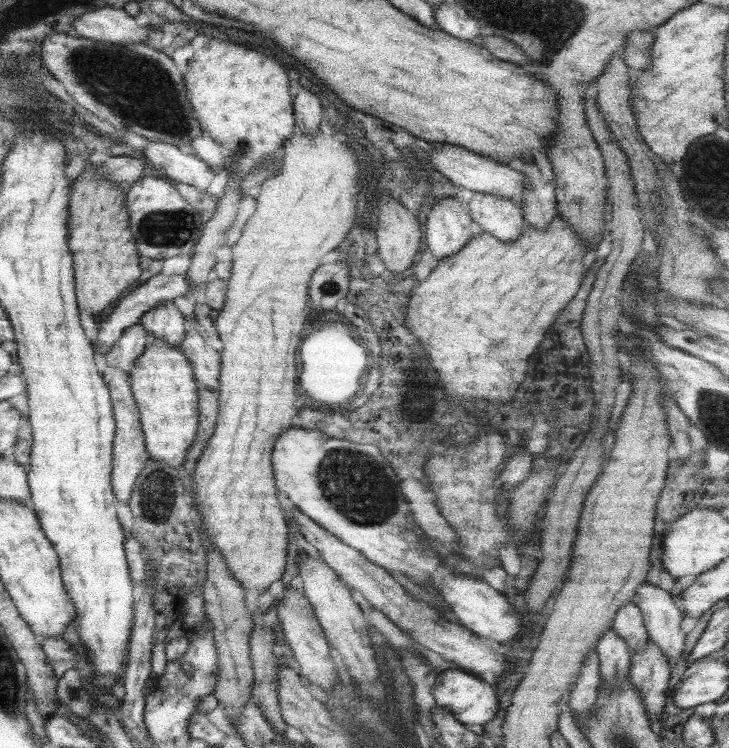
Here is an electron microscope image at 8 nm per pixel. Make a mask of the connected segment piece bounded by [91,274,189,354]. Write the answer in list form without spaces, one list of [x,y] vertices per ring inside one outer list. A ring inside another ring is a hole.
[[[171,274],[171,276],[156,275],[145,280],[143,284],[134,288],[125,298],[117,300],[115,307],[113,307],[113,310],[111,310],[107,318],[96,319],[97,334],[96,338],[91,340],[93,350],[97,354],[105,354],[111,348],[112,344],[121,337],[125,329],[138,324],[140,316],[144,312],[151,310],[153,306],[172,302],[174,298],[185,298],[187,293],[189,293],[189,284],[187,284],[187,280],[185,280],[183,274]]]

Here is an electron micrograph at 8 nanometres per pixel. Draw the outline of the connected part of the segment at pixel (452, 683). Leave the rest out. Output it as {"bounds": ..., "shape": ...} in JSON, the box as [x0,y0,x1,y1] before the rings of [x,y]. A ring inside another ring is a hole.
{"bounds":[432,668,497,730],"shape":[[[457,668],[443,670],[436,675],[432,696],[437,706],[449,711],[462,725],[479,730],[493,718],[497,710],[494,685],[489,685],[476,675]]]}

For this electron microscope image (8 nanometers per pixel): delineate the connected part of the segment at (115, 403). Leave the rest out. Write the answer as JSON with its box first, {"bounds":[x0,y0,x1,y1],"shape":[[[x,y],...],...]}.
{"bounds":[101,366,149,502],"shape":[[[107,366],[101,374],[107,385],[115,427],[112,438],[110,485],[112,486],[112,493],[116,500],[119,500],[119,502],[128,502],[133,483],[149,458],[148,454],[145,452],[137,409],[129,386],[128,373],[119,370],[118,368]]]}

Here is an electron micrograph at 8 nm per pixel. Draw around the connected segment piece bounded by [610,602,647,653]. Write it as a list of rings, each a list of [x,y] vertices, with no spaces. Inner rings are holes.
[[[632,602],[620,606],[615,611],[610,629],[624,638],[631,653],[638,649],[647,639],[640,610]]]

